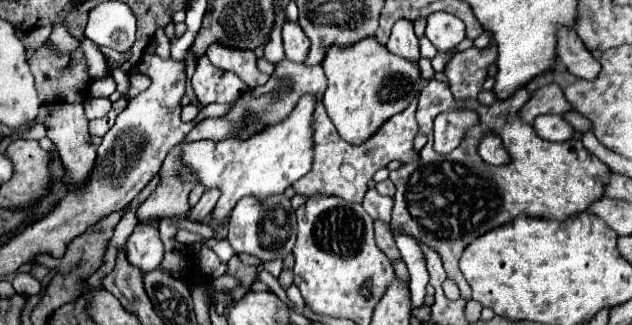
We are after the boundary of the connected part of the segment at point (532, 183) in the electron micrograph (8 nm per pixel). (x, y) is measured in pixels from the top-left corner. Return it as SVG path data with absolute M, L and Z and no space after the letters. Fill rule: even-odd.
M428 81L424 85L422 93L420 93L420 103L418 103L418 111L416 111L420 131L428 137L428 145L420 153L420 165L402 165L398 171L390 171L390 179L396 185L392 221L390 221L392 231L410 235L418 243L424 243L430 249L434 249L442 259L442 265L446 269L448 279L456 281L456 285L460 287L460 293L466 301L470 299L470 285L466 283L462 271L458 269L458 261L462 257L462 251L474 239L478 239L480 235L484 235L492 229L498 229L498 227L514 221L520 215L536 217L536 219L558 219L558 221L580 215L580 213L588 211L588 207L594 201L604 197L604 185L610 179L608 165L600 163L600 159L596 155L592 155L590 151L586 151L580 141L570 139L566 143L550 143L550 141L540 139L536 135L532 123L524 123L518 115L528 99L530 99L530 89L524 87L524 89L516 91L514 97L510 97L502 103L496 101L488 107L482 107L480 103L470 101L470 107L478 113L478 123L474 127L470 127L470 149L454 149L448 155L438 155L432 149L432 121L440 111L444 111L448 107L454 107L456 101L454 101L450 89L444 83ZM488 131L494 131L496 135L502 137L504 147L512 157L512 161L508 165L492 167L492 165L486 165L482 161L482 157L478 157L476 147L480 143L482 133L488 133Z

